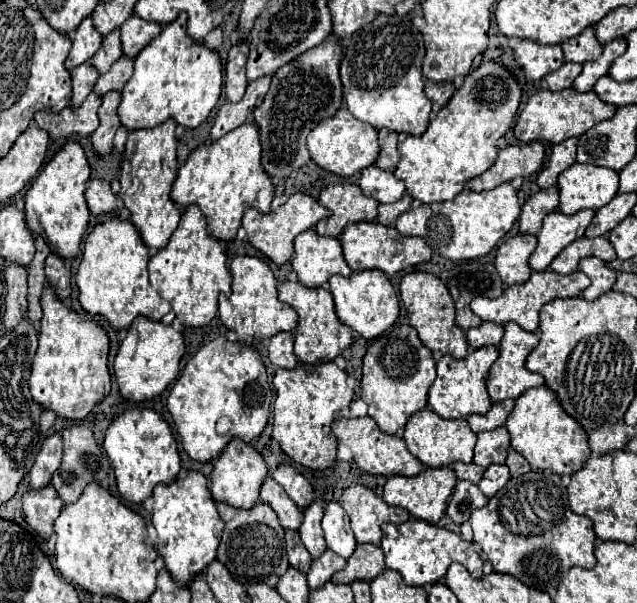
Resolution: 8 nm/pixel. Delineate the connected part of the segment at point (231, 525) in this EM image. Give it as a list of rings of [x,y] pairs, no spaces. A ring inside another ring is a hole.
[[[258,500],[258,504],[254,504],[250,510],[244,510],[244,508],[234,508],[226,502],[218,502],[218,512],[226,522],[218,546],[218,560],[244,586],[252,582],[266,582],[270,586],[276,586],[278,578],[286,572],[290,564],[284,548],[284,528],[280,526],[272,506]]]

